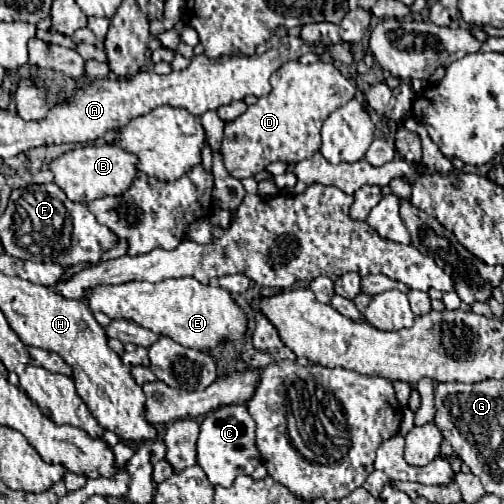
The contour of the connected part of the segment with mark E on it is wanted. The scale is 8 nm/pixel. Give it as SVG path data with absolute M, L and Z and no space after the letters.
M166 279L160 283L132 281L122 285L94 287L84 303L92 313L100 311L110 319L128 319L158 335L168 335L180 345L196 349L212 349L226 339L242 339L246 333L246 317L222 287L202 285L196 279Z

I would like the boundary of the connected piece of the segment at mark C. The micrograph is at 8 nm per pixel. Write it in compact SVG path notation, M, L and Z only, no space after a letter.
M226 405L210 411L200 423L198 437L198 465L208 475L212 485L230 487L238 475L252 475L260 463L260 453L254 441L256 423L244 405Z

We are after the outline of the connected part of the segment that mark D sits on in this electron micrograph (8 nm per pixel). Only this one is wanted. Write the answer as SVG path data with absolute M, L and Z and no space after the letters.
M284 63L272 75L270 95L260 97L240 117L226 123L220 145L226 171L234 179L246 179L256 177L274 161L298 163L306 157L312 157L320 149L322 123L332 111L346 105L354 93L356 87L334 67L334 63Z

